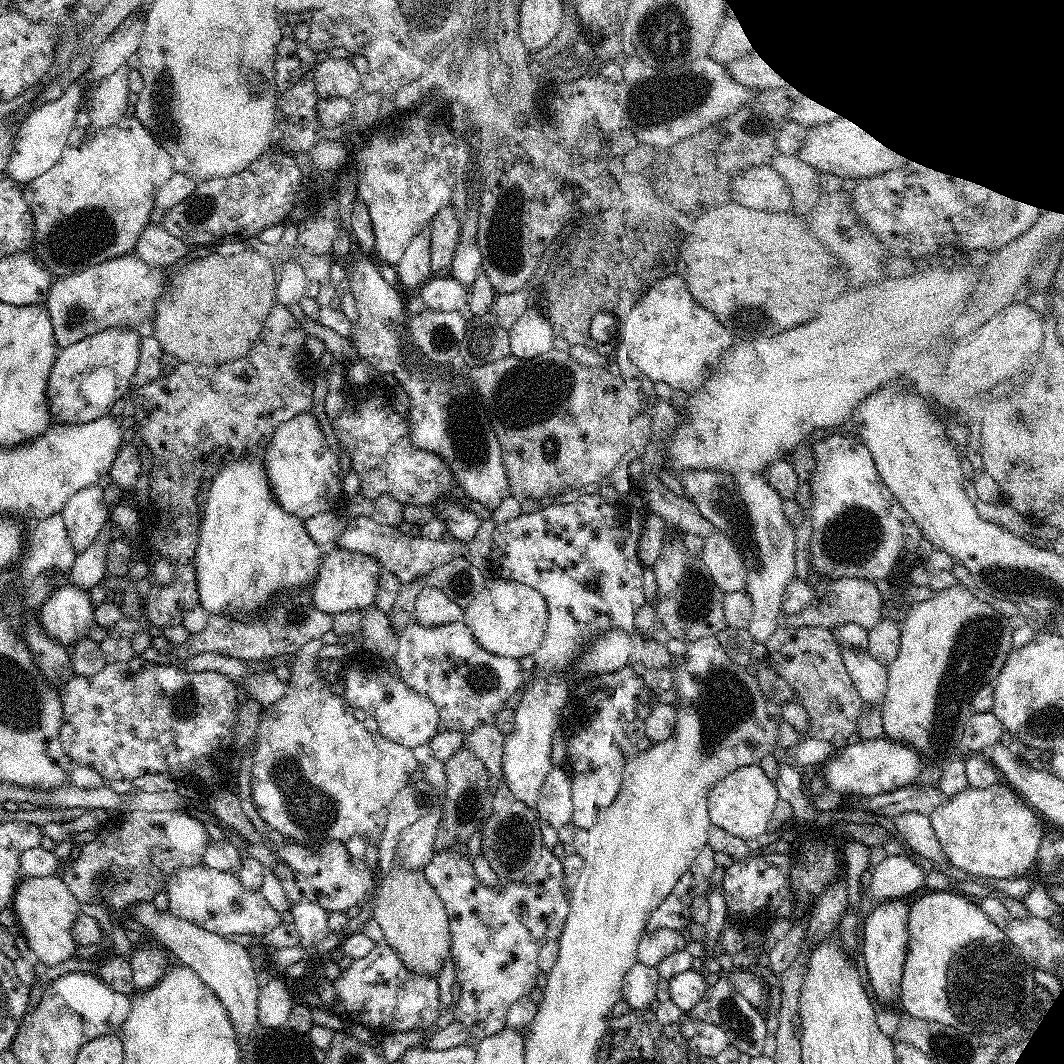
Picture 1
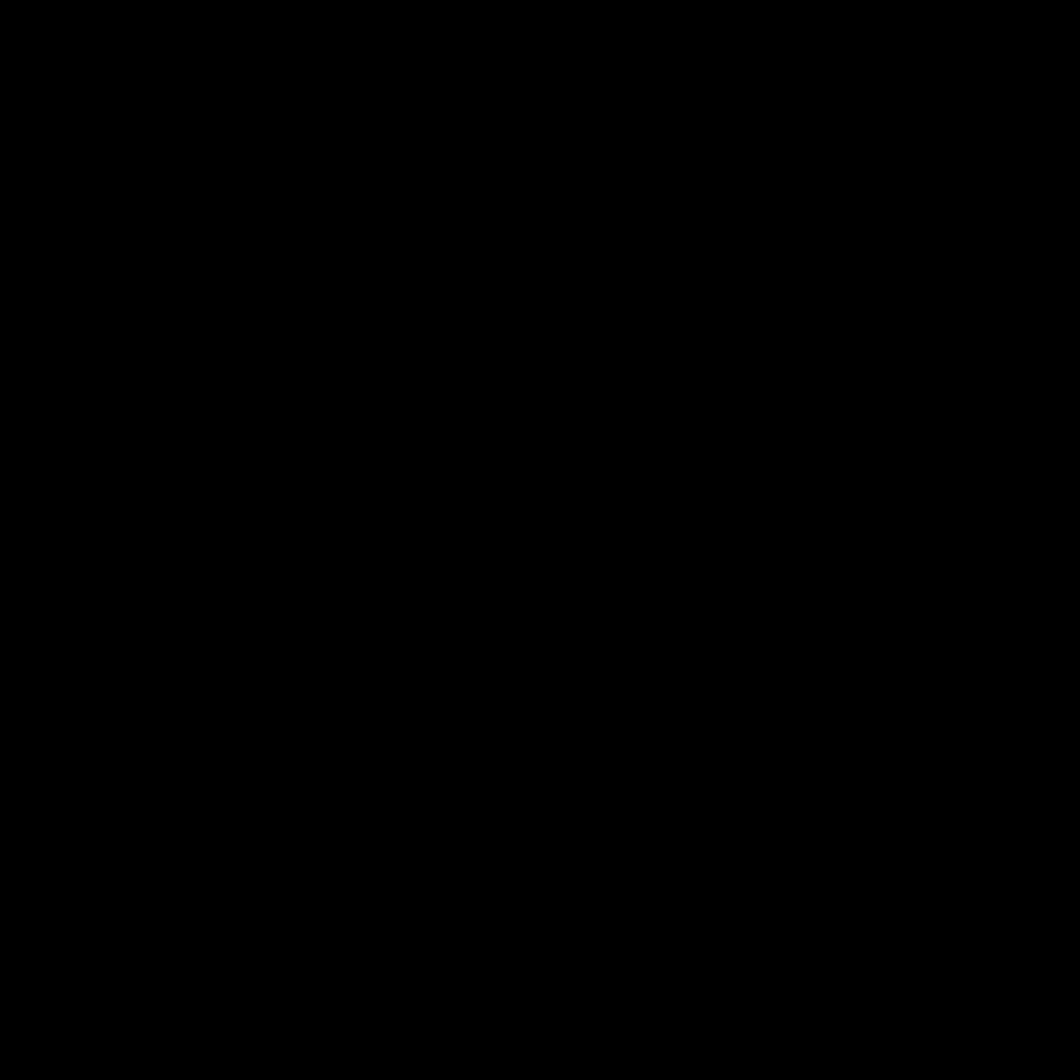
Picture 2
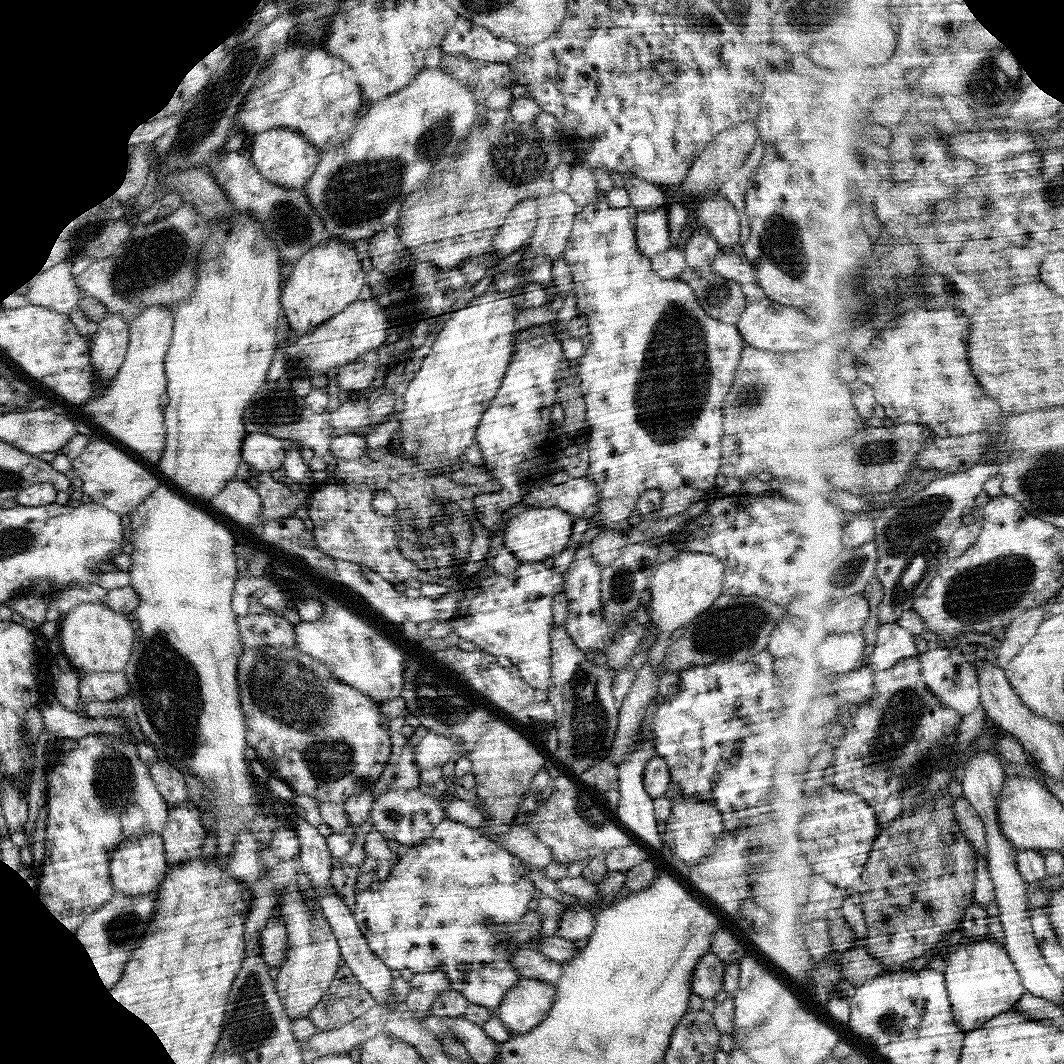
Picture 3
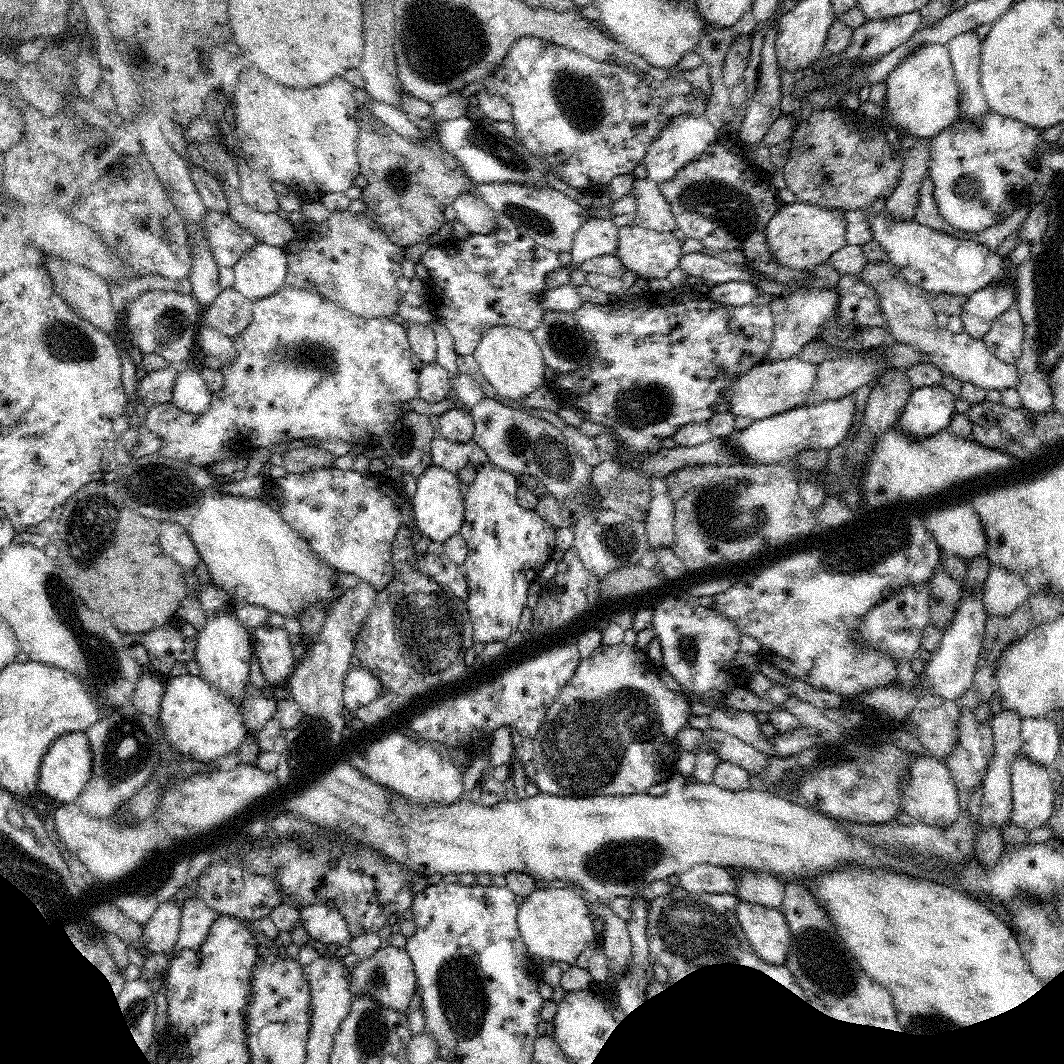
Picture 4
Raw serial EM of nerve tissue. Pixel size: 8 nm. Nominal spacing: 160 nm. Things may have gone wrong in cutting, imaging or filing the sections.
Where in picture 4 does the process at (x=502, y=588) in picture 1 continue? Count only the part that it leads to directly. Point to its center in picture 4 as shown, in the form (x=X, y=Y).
(x=510, y=360)

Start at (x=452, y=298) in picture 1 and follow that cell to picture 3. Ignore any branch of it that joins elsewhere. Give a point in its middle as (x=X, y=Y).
(x=730, y=266)

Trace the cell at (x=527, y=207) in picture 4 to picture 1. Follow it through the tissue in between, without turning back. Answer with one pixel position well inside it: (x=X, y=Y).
(x=694, y=611)

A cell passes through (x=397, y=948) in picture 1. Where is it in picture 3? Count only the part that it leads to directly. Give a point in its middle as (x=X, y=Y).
(x=505, y=757)

